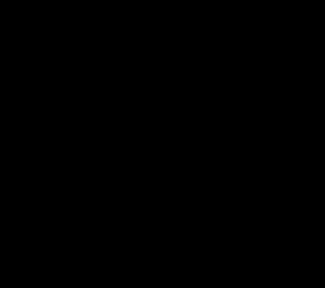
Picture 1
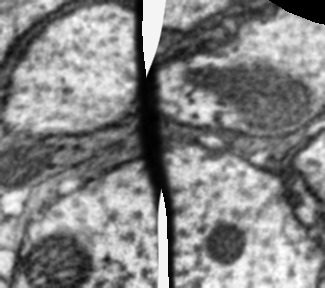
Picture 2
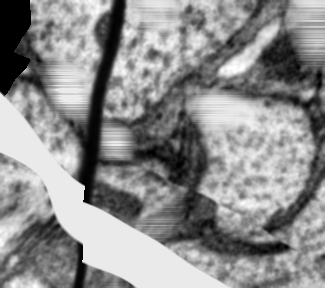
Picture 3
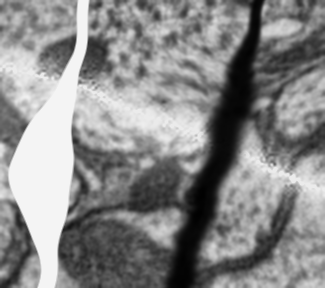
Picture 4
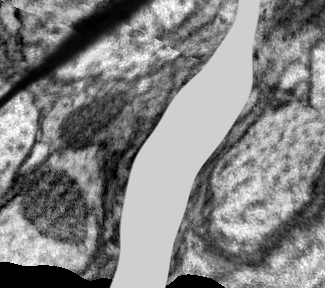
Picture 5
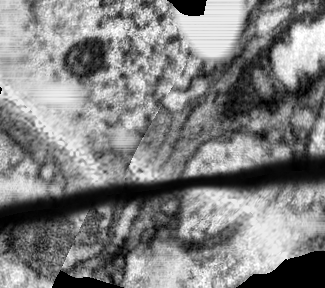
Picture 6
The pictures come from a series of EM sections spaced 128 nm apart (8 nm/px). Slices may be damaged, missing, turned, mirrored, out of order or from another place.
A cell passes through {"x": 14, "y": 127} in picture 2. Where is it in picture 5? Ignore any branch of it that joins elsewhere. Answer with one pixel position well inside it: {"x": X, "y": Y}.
{"x": 278, "y": 154}

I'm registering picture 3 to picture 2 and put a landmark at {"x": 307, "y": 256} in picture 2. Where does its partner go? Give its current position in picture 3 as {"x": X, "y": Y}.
{"x": 39, "y": 44}

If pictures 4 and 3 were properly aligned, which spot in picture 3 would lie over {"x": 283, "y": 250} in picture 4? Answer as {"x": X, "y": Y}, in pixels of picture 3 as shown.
{"x": 293, "y": 226}

